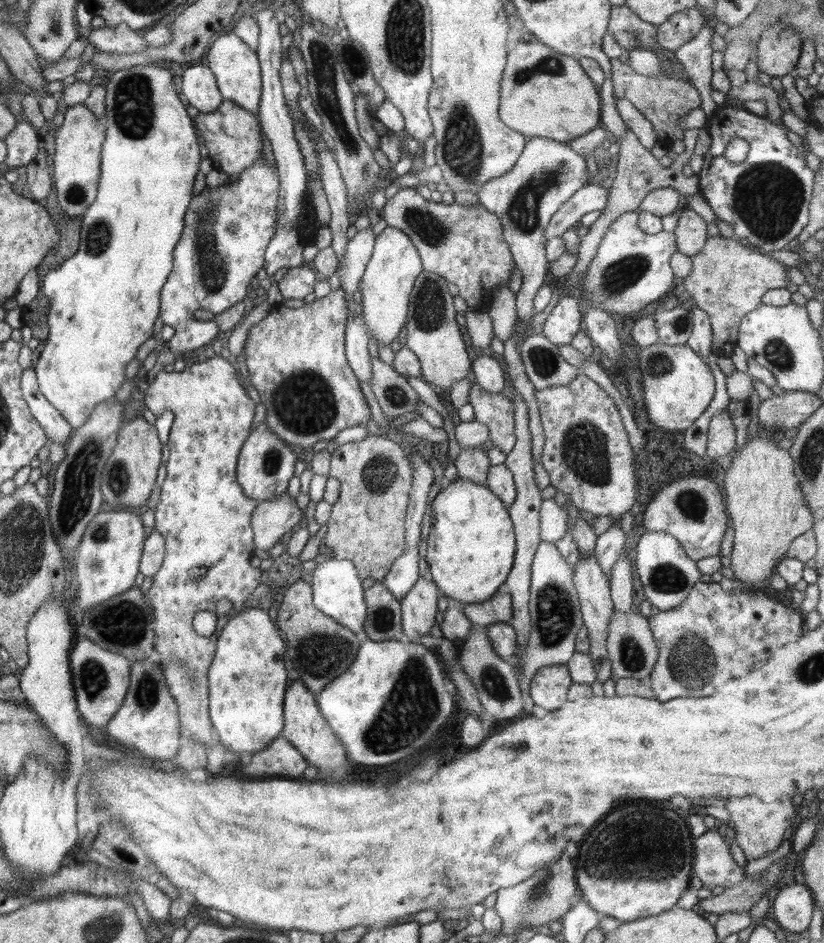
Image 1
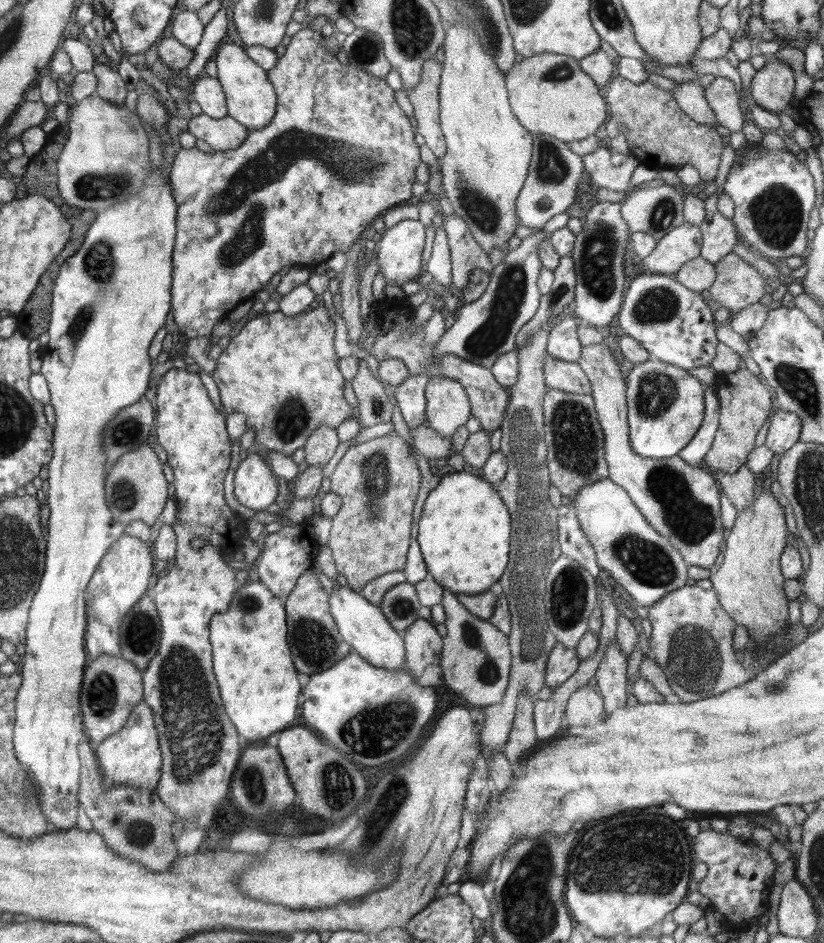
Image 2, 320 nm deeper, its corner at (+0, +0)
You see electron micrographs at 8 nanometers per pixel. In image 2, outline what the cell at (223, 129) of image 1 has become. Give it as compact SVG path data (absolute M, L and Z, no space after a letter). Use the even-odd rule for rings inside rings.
M201 113L190 119L187 131L208 142L214 151L234 151L242 146L249 129L228 114L214 119Z

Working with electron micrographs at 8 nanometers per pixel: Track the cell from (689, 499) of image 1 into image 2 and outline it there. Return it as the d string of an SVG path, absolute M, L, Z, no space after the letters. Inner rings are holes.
M606 343L583 347L578 364L589 378L595 411L604 433L608 479L628 493L646 522L667 538L689 565L713 570L725 540L719 499L721 489L713 474L704 465L688 464L679 454L670 458L644 458L632 450L627 421L627 384Z

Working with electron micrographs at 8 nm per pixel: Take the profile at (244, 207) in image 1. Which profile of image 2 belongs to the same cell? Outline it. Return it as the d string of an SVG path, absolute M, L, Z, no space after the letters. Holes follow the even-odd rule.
M303 26L286 46L286 52L280 56L276 66L267 73L277 94L276 112L272 120L263 129L251 129L242 146L236 150L203 152L197 147L190 150L182 149L174 156L170 168L170 185L172 185L173 201L178 206L176 218L175 245L172 253L172 284L171 309L174 322L182 334L188 339L198 336L212 338L214 326L245 300L250 300L260 290L264 289L271 278L280 272L284 266L315 267L328 261L337 252L349 250L352 243L361 237L368 225L400 202L412 197L412 185L417 182L416 168L421 162L419 146L414 141L415 123L400 109L394 98L395 90L386 82L370 74L368 71L354 65L342 65L336 55L328 52L322 44L320 31Z

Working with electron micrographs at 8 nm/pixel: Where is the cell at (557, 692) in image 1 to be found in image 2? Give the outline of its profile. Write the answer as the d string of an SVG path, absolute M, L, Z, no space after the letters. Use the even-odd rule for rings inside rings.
M560 642L551 650L545 672L545 685L552 690L572 676L578 669L580 659L574 649L564 648Z

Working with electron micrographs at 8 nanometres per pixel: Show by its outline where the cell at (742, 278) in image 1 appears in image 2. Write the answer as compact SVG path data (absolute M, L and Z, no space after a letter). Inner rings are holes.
M735 253L721 258L716 264L716 276L708 289L712 300L732 312L732 317L745 306L756 304L768 294L768 282L748 262Z

